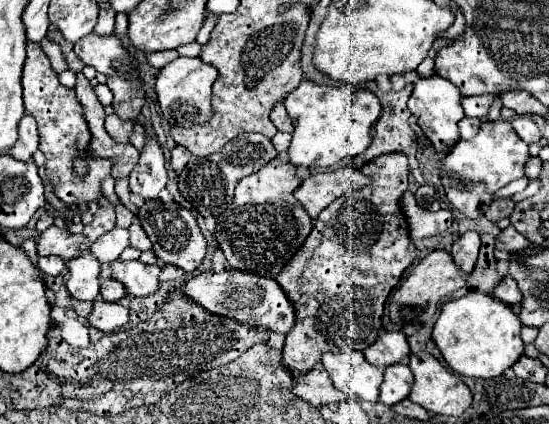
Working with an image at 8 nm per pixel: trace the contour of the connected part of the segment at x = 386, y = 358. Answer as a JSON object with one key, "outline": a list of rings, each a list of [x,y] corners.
{"outline":[[[387,331],[377,337],[377,341],[363,351],[365,359],[375,367],[389,367],[391,363],[399,363],[409,357],[411,349],[401,331]]]}

